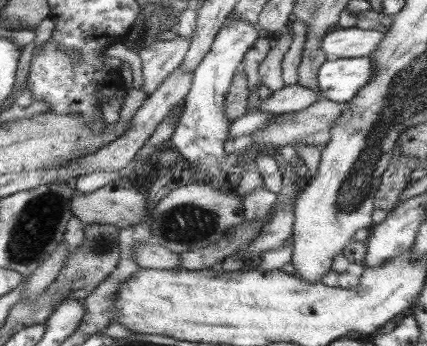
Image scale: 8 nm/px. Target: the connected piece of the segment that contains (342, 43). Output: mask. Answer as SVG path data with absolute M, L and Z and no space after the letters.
M357 27L328 31L322 40L322 51L328 58L368 58L384 36L380 31Z

